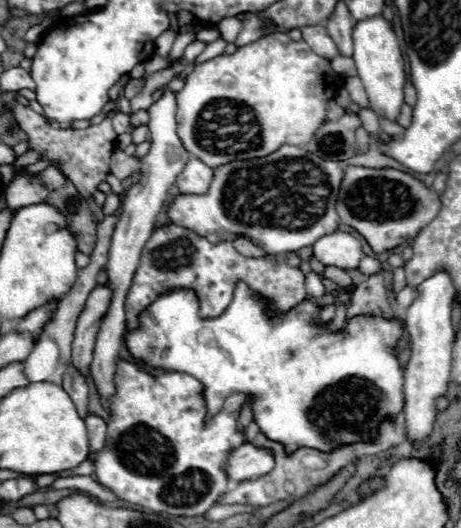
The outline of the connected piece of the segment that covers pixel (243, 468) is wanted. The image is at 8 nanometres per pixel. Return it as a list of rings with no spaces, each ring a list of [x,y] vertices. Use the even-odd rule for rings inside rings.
[[[252,443],[240,445],[236,451],[232,451],[226,473],[232,481],[248,481],[266,475],[274,467],[274,453],[266,447],[256,447]]]

